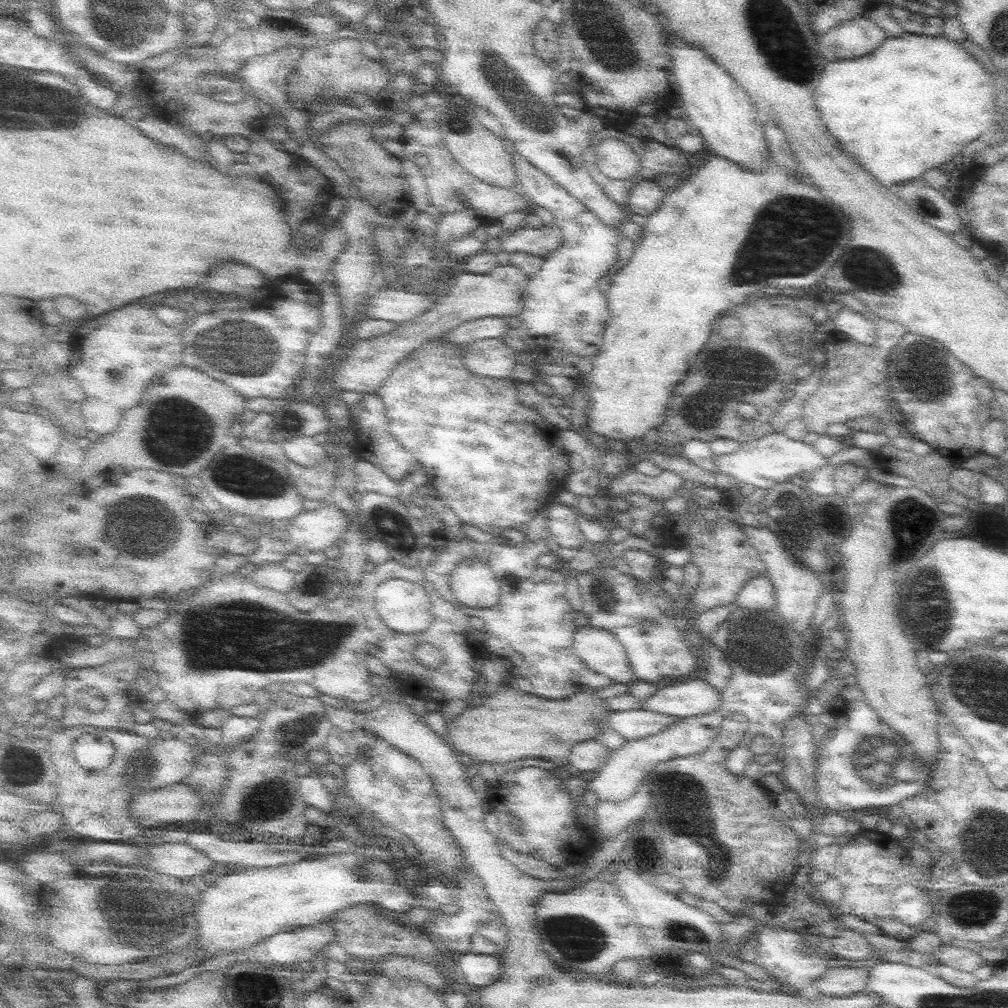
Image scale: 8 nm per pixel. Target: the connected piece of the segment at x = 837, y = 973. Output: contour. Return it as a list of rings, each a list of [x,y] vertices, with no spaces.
[[[832,967],[824,976],[815,980],[815,990],[824,996],[845,997],[863,992],[869,986],[871,967]]]

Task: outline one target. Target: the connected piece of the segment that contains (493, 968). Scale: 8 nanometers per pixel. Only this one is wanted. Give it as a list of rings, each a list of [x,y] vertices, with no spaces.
[[[463,954],[459,960],[461,979],[477,987],[490,986],[499,980],[502,962],[498,954]]]

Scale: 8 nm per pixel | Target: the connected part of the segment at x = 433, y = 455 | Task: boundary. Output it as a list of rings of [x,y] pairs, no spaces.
[[[445,332],[441,338],[428,340],[428,343],[412,351],[406,358],[399,361],[391,375],[384,380],[384,384],[377,395],[384,401],[386,414],[389,418],[390,432],[412,454],[415,454],[415,457],[419,460],[419,465],[424,467],[428,474],[428,486],[431,487],[431,491],[461,518],[463,524],[473,525],[484,533],[494,535],[494,537],[508,529],[516,529],[524,533],[532,518],[543,507],[548,506],[554,496],[558,496],[562,487],[566,488],[567,478],[572,472],[569,465],[569,453],[564,445],[558,443],[560,432],[558,428],[548,422],[537,410],[524,406],[518,400],[518,389],[512,377],[495,379],[472,374],[463,363],[463,350],[466,346],[448,343],[448,340],[445,340],[446,337],[449,337],[448,332]]]

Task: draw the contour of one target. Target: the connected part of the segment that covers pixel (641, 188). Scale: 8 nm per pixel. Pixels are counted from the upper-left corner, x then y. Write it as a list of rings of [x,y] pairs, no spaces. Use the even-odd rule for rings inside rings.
[[[644,180],[634,185],[628,193],[627,211],[640,216],[650,216],[655,210],[662,205],[666,193],[655,180]]]

